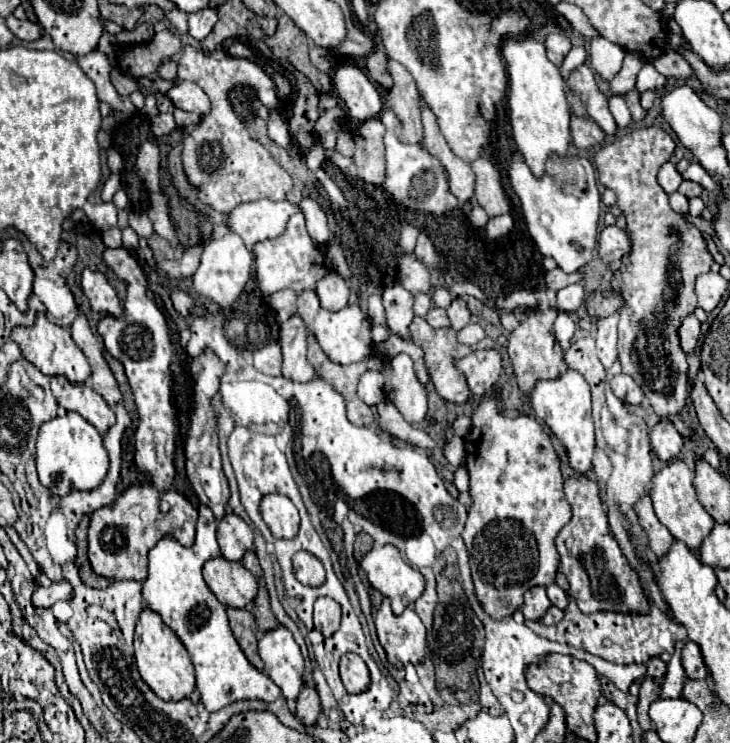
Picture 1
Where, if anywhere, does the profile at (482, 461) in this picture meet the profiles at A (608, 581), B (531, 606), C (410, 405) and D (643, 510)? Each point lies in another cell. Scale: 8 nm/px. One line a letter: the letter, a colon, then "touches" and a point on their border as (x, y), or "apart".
A: touches (563, 525)
B: touches (529, 589)
C: apart
D: apart

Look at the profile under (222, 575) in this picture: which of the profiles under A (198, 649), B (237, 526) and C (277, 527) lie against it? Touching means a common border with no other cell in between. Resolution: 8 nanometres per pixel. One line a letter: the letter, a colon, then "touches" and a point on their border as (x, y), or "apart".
A: touches (206, 582)
B: touches (229, 559)
C: apart

